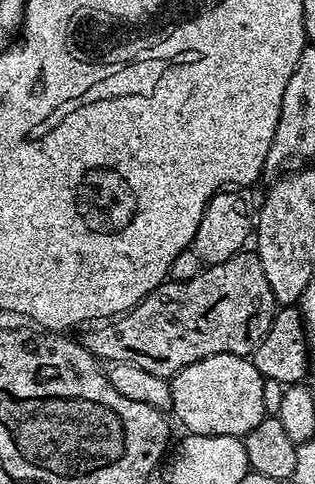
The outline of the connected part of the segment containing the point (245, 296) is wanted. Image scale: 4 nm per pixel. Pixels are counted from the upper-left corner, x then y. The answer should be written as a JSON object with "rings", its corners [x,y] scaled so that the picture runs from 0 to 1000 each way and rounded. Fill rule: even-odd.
{"rings":[[[768,519],[749,523],[733,535],[721,535],[708,543],[683,543],[679,548],[641,554],[638,564],[619,568],[619,576],[603,581],[543,581],[533,576],[514,581],[505,595],[467,607],[422,638],[406,638],[397,647],[286,678],[295,682],[263,698],[263,711],[279,729],[295,731],[298,738],[324,748],[346,746],[343,750],[359,754],[454,758],[454,767],[479,767],[479,775],[505,775],[527,783],[546,783],[568,767],[581,767],[581,758],[594,758],[606,750],[632,750],[632,742],[657,742],[670,733],[730,729],[749,738],[790,738],[803,723],[813,721],[816,711],[848,692],[848,684],[860,676],[867,655],[876,651],[883,636],[876,618],[860,610],[860,593],[848,585],[848,568],[835,568],[835,543],[822,543],[813,521]]]}

